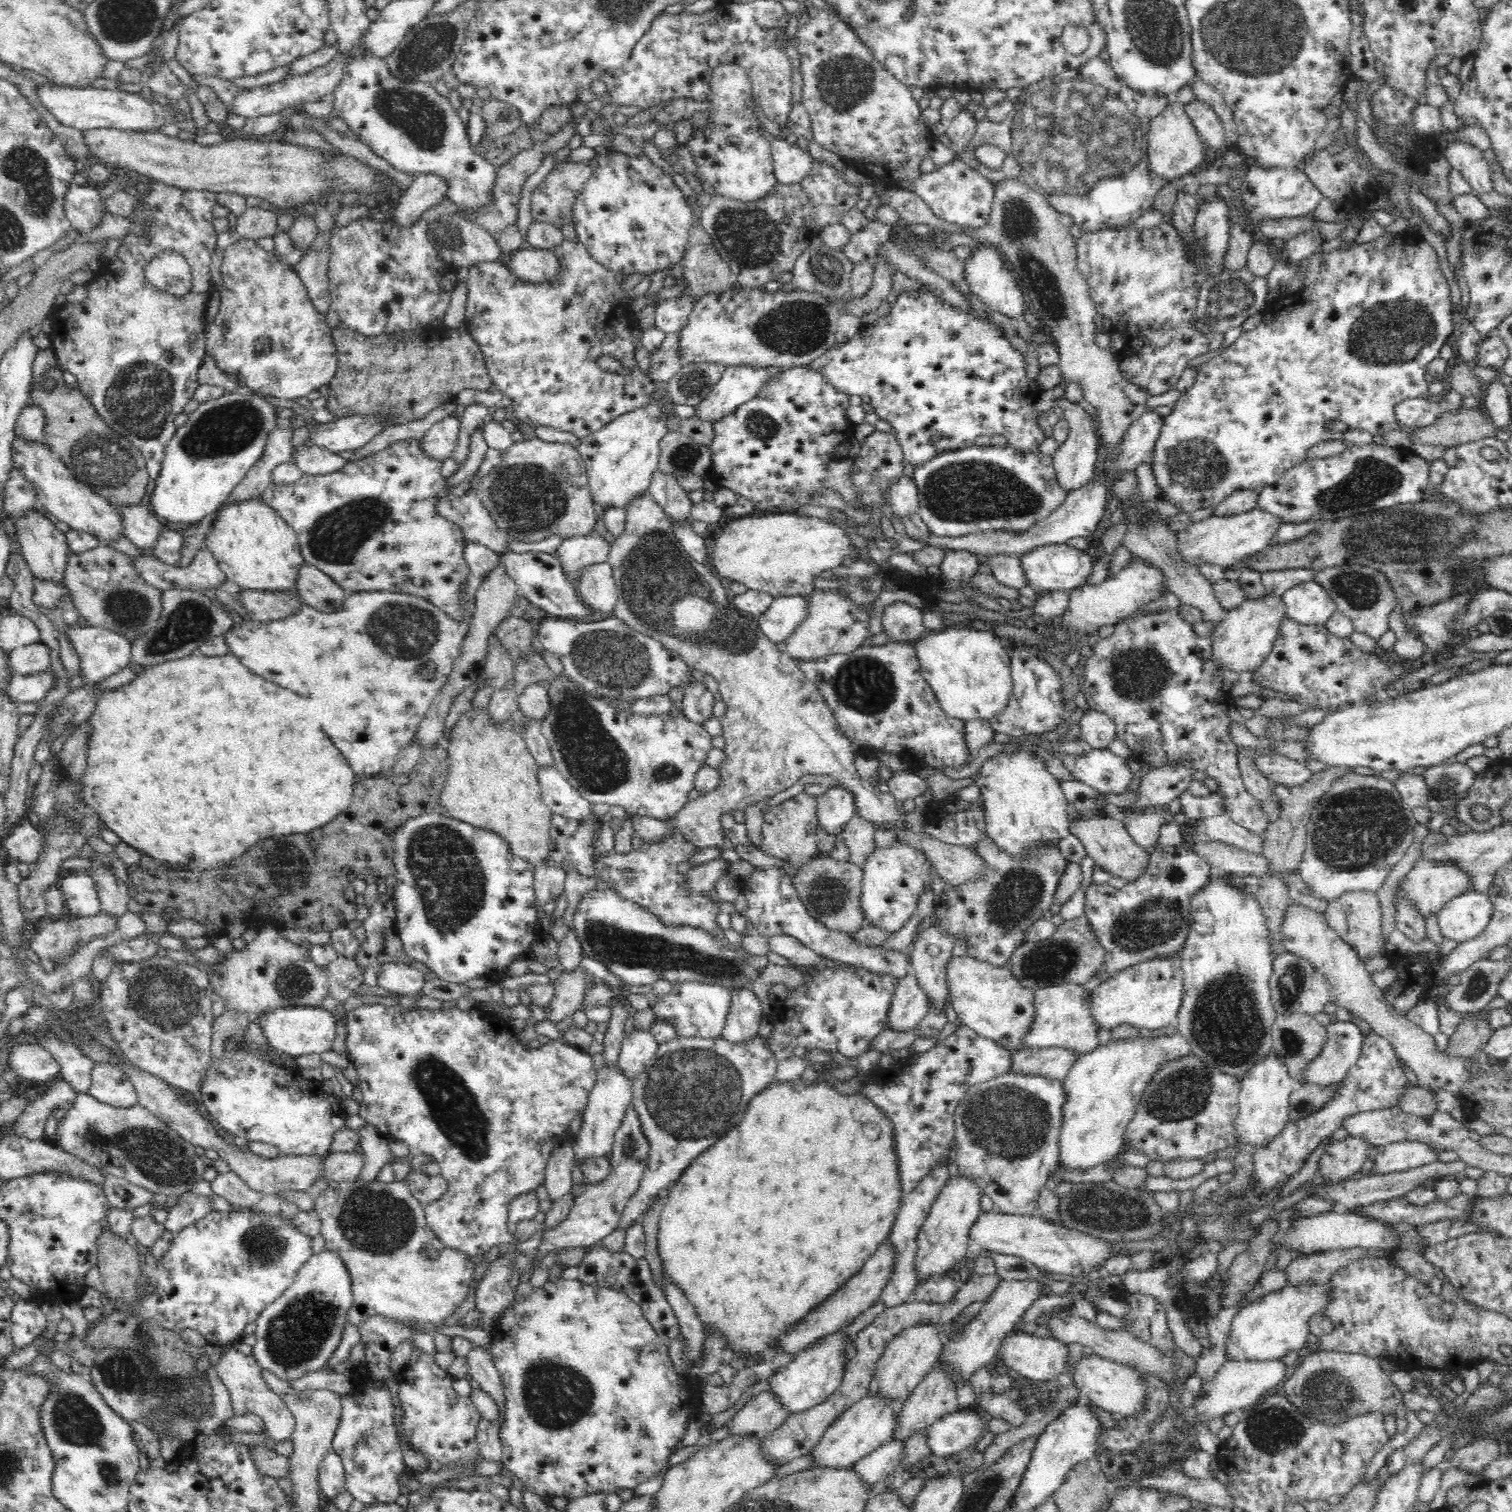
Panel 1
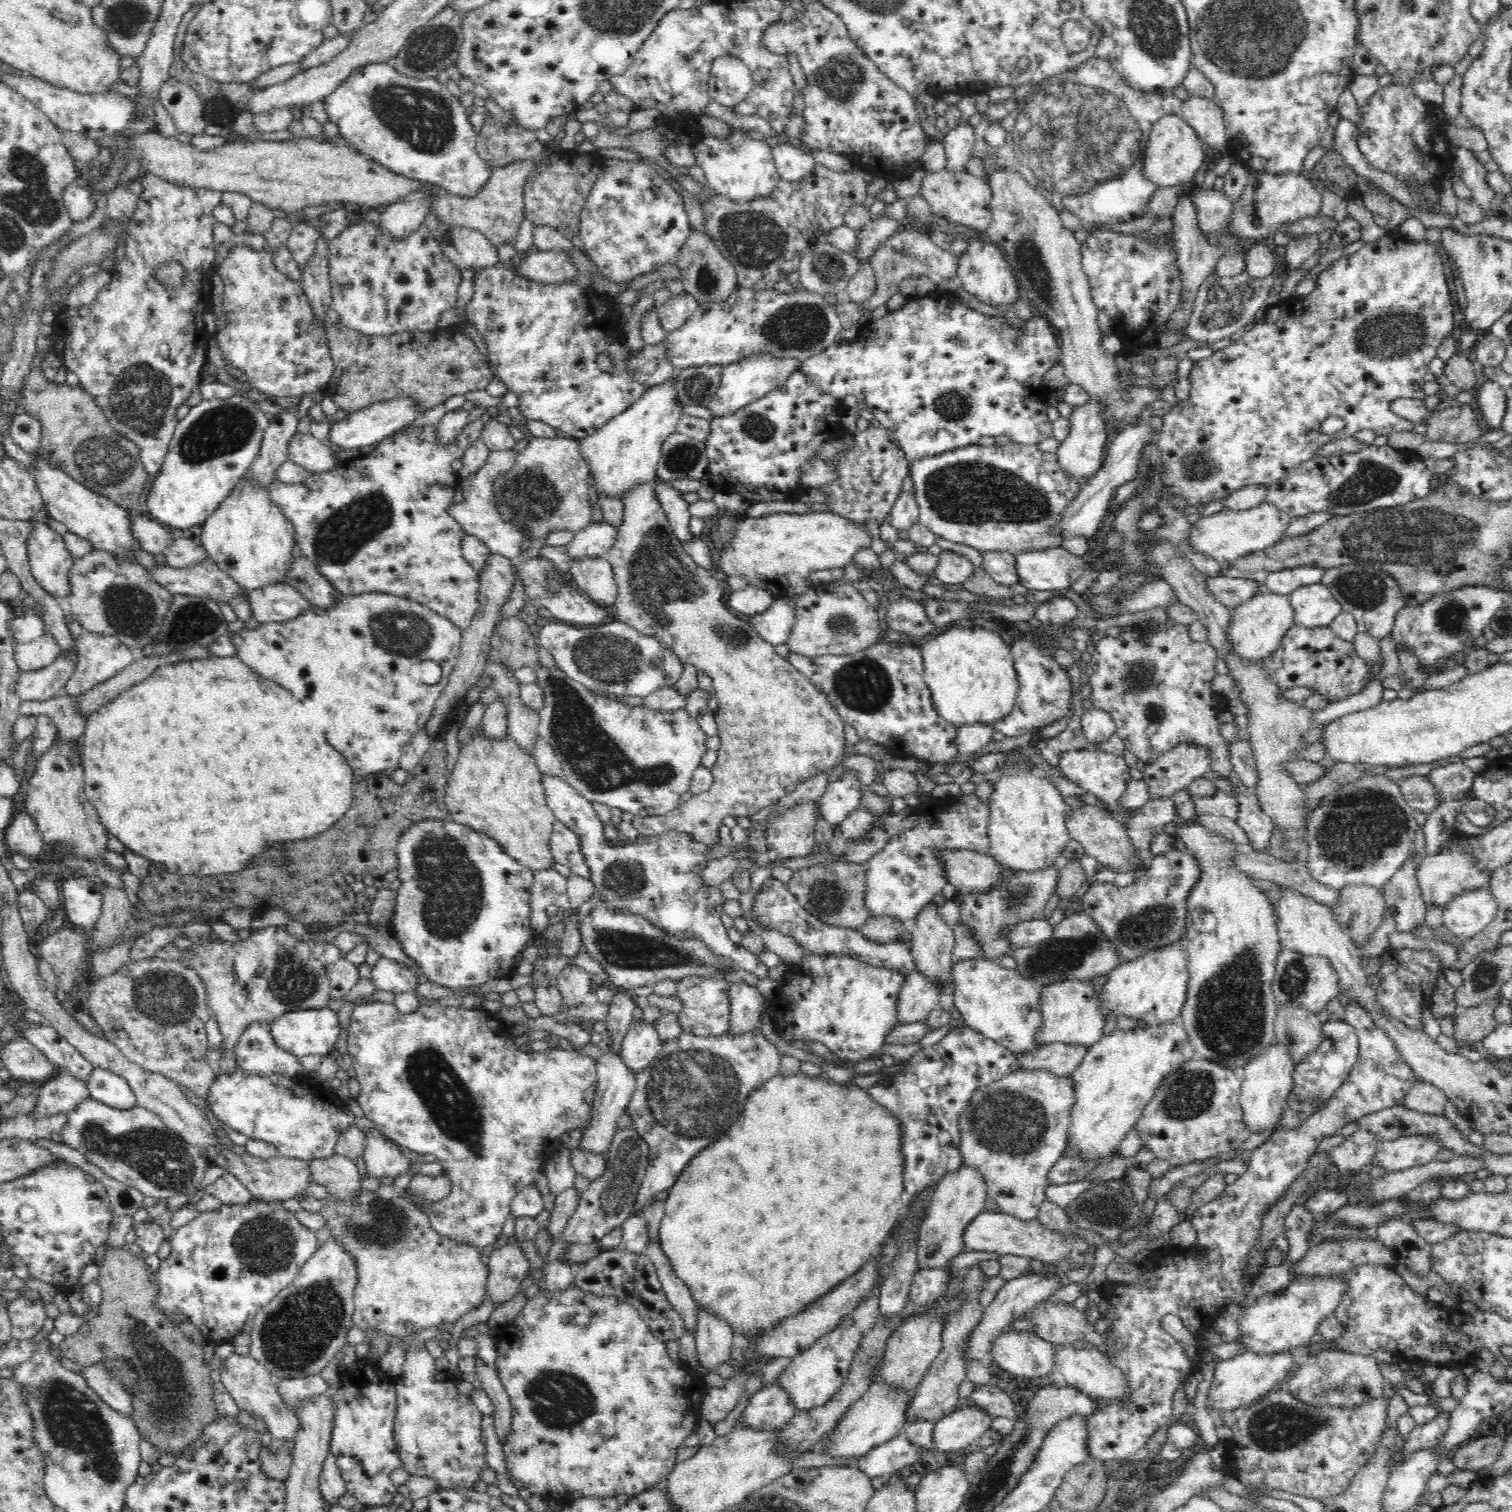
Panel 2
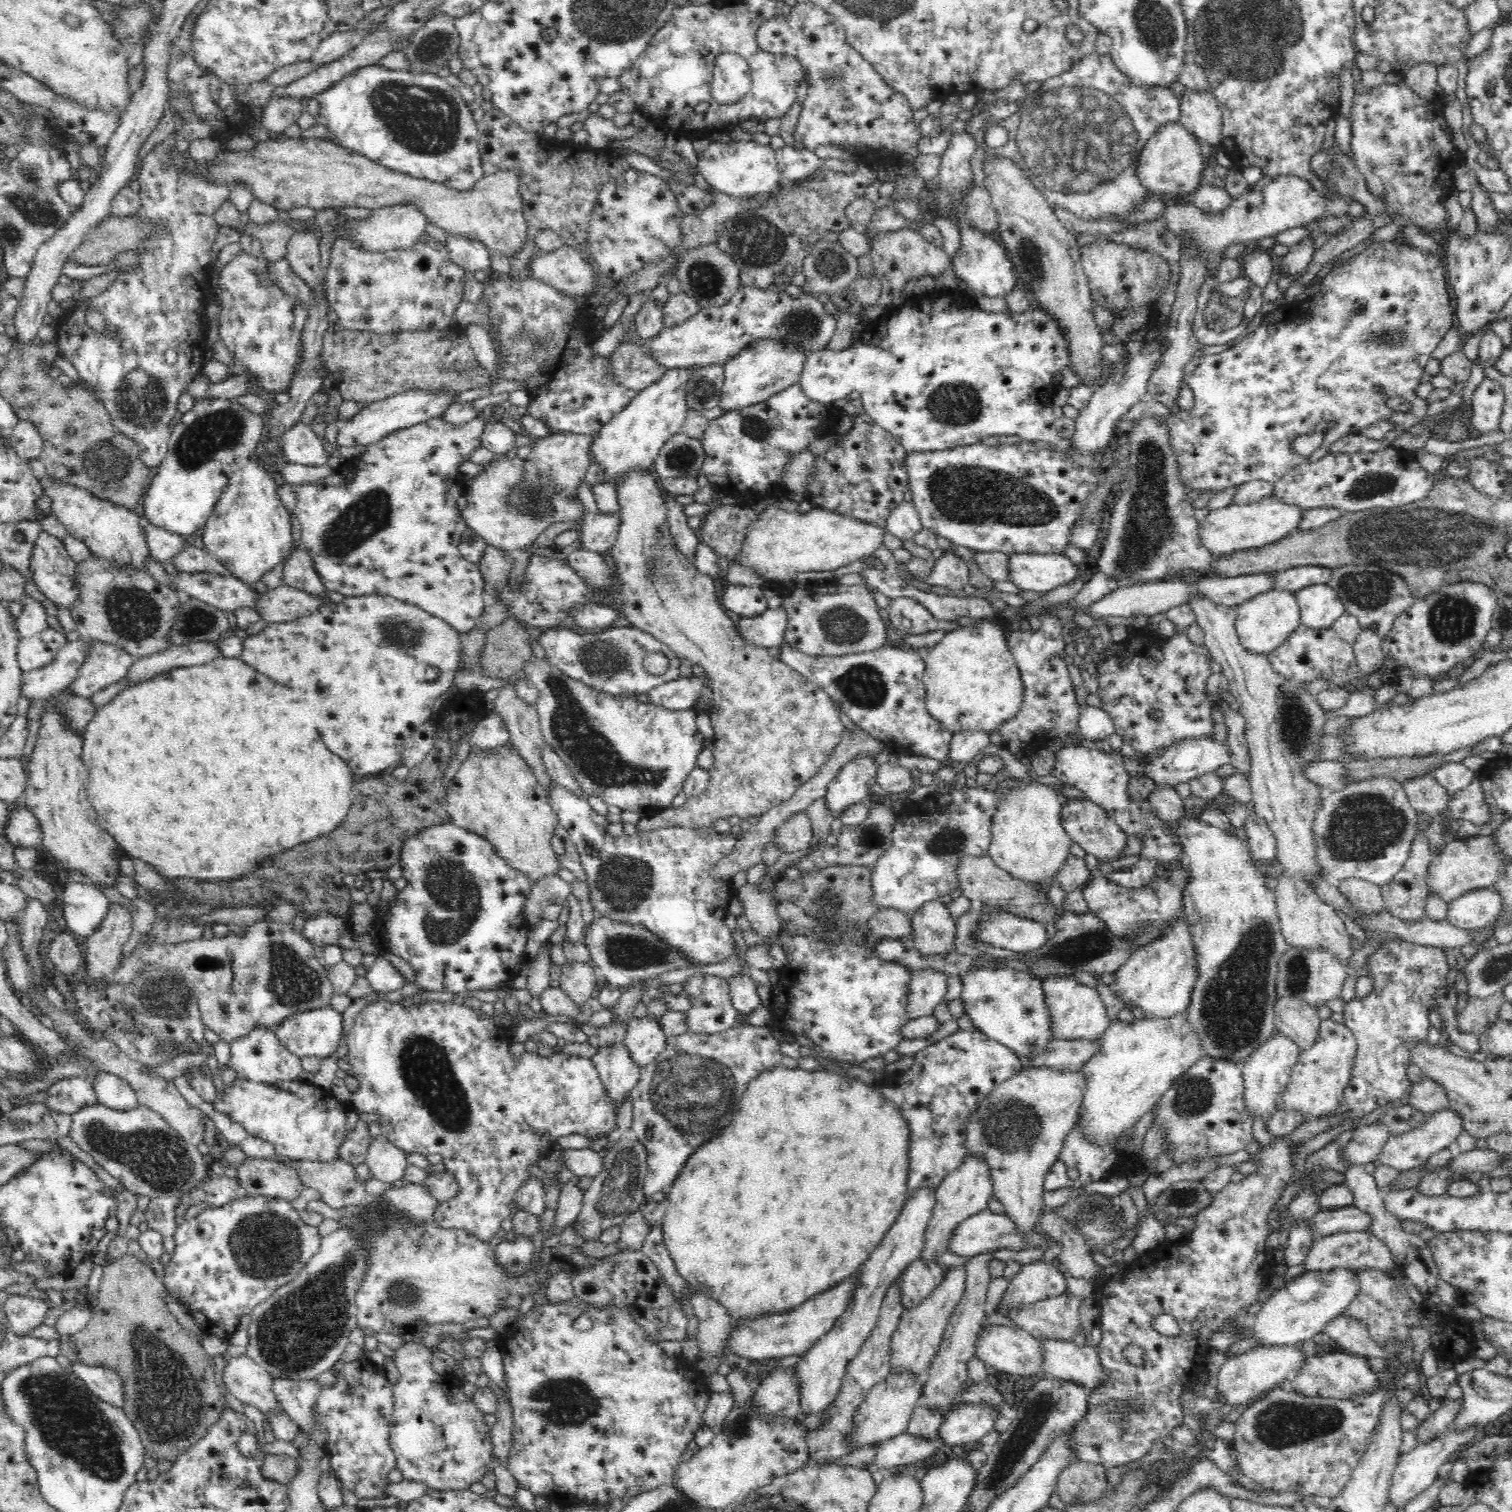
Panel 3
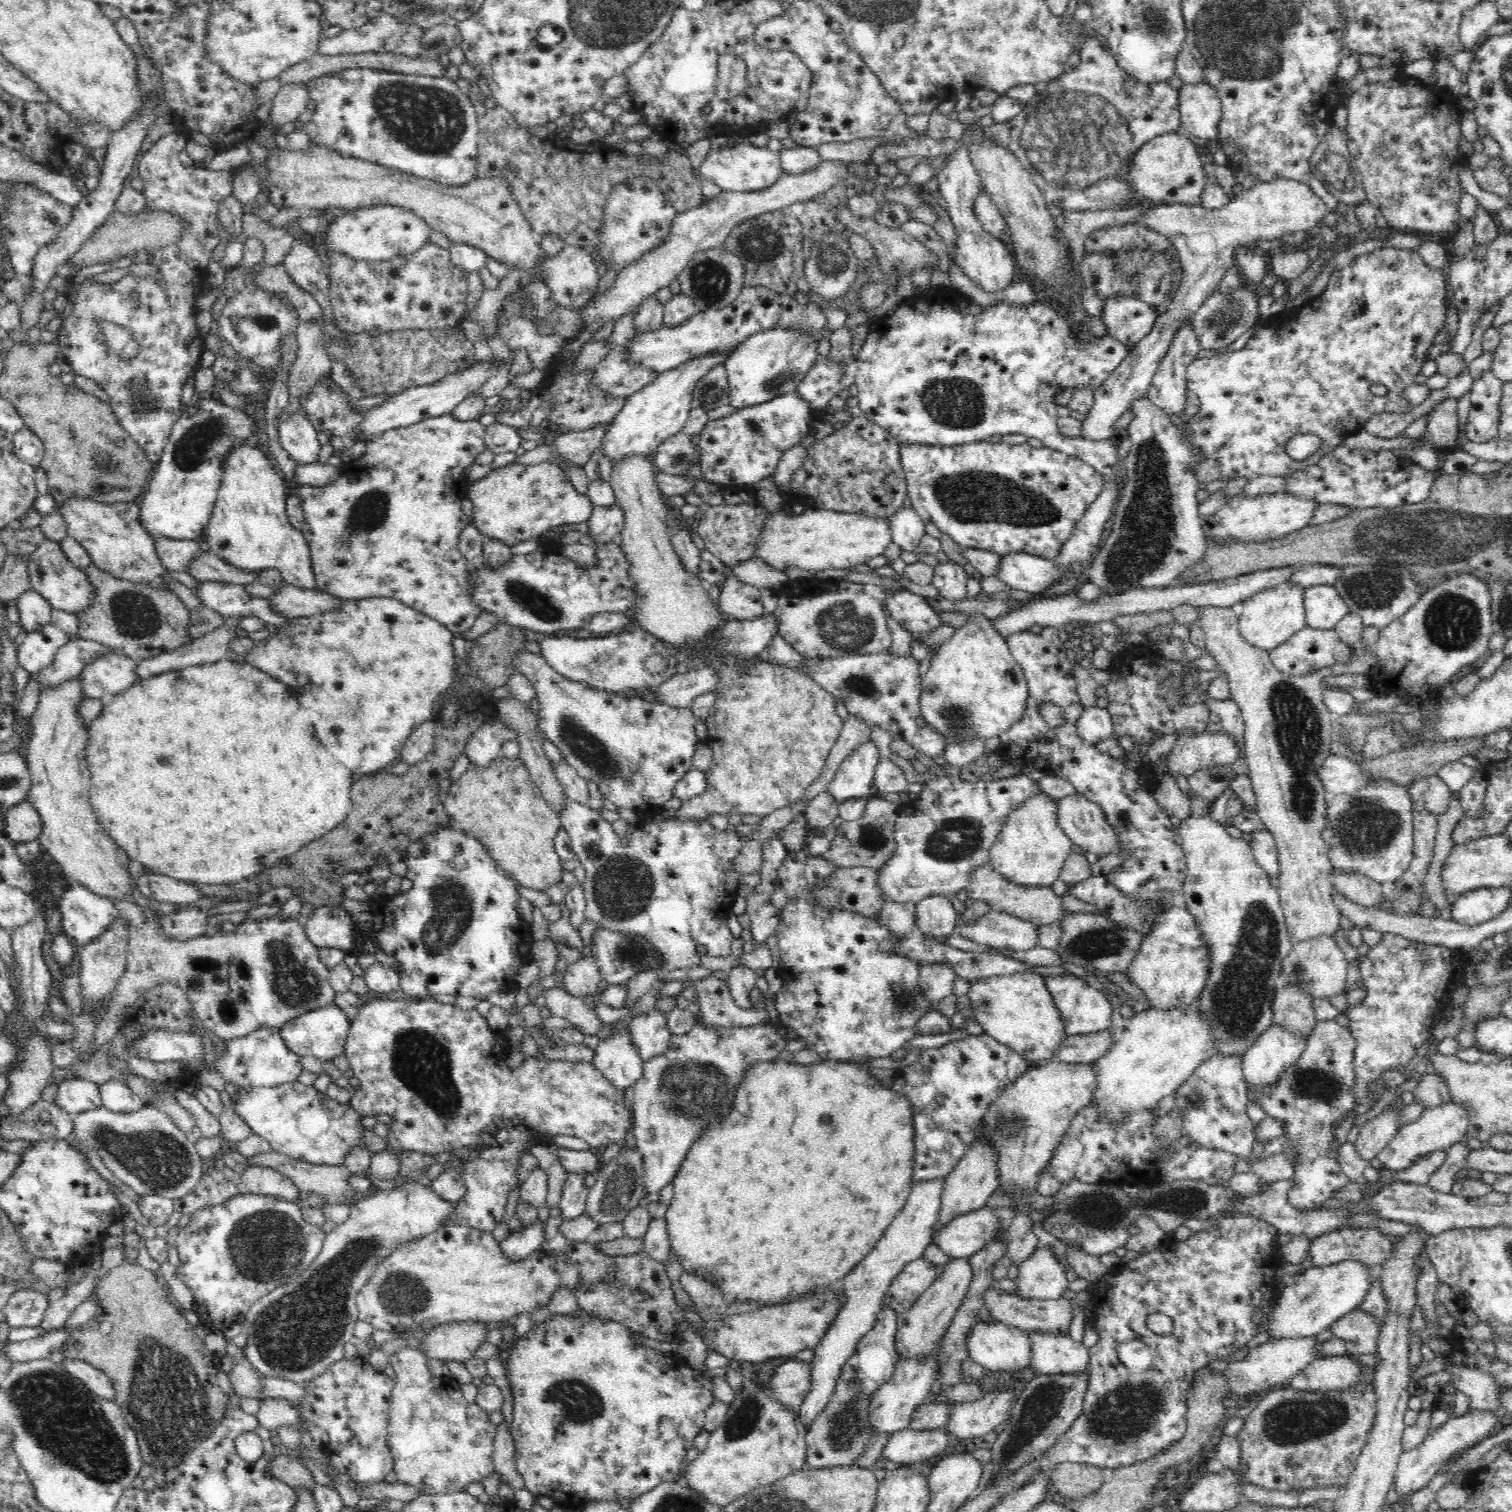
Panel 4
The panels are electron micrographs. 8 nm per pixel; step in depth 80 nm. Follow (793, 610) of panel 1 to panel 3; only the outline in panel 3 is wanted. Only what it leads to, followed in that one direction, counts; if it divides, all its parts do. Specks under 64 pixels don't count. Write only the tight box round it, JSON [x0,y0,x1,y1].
[738,605,790,647]

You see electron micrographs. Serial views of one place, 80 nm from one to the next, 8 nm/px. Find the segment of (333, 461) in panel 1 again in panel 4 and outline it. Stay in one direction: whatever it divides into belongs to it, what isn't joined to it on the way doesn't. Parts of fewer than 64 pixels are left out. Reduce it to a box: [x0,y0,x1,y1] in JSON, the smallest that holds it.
[278,412,322,465]

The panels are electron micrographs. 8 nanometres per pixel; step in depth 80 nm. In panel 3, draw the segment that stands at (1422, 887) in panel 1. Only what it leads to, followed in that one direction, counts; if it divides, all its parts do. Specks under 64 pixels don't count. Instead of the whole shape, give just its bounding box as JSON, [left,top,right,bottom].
[1427,836,1506,903]

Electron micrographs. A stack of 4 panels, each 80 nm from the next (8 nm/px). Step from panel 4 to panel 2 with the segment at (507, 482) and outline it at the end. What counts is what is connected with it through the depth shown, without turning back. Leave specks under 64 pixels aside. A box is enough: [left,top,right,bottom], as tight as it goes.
[447,449,527,560]

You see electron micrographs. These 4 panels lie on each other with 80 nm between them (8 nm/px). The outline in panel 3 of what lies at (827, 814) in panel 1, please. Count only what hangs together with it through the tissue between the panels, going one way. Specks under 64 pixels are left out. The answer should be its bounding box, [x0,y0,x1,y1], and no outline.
[824,756,879,818]

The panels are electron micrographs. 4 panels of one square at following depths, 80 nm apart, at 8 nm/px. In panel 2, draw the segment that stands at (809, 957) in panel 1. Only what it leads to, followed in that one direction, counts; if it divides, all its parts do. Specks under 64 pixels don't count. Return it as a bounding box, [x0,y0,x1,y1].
[754,926,808,966]

